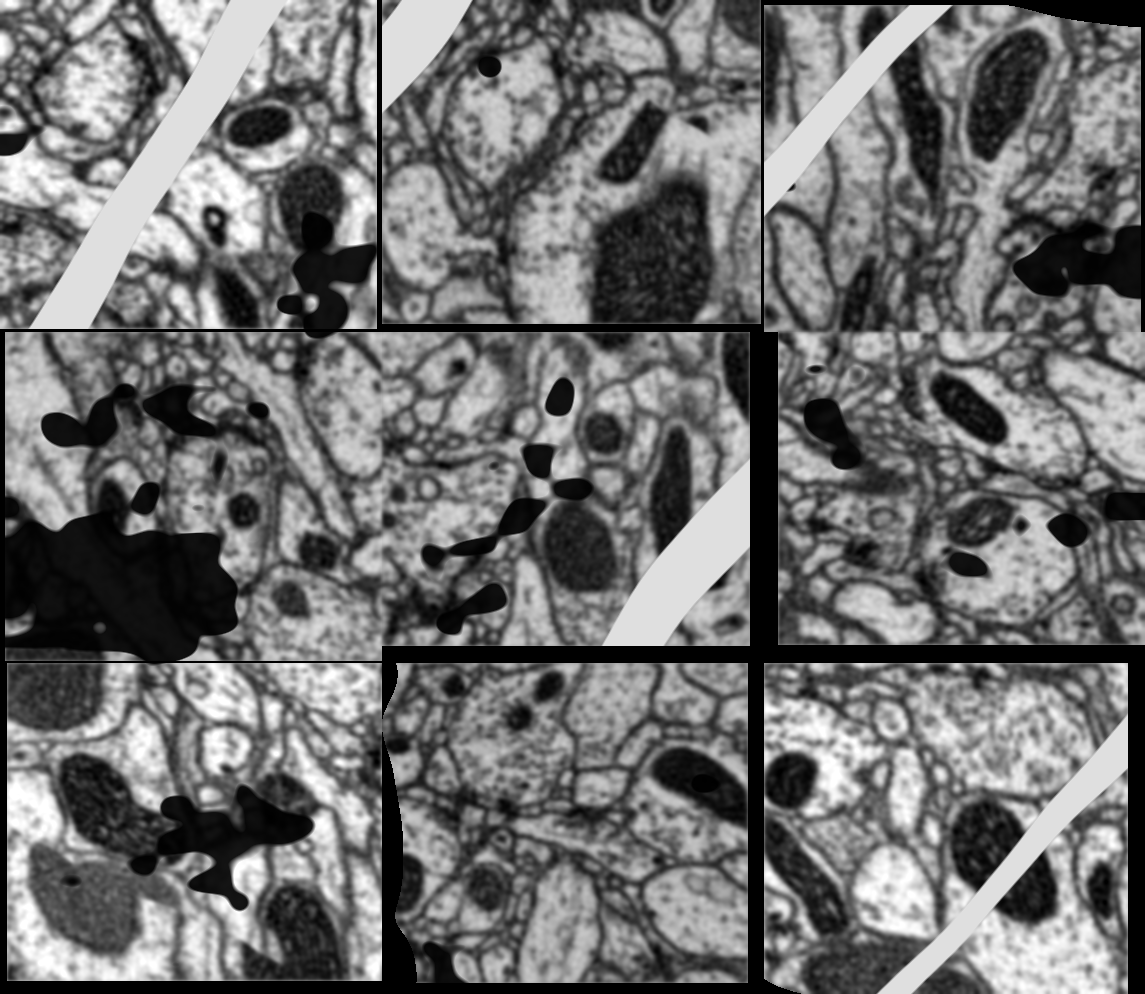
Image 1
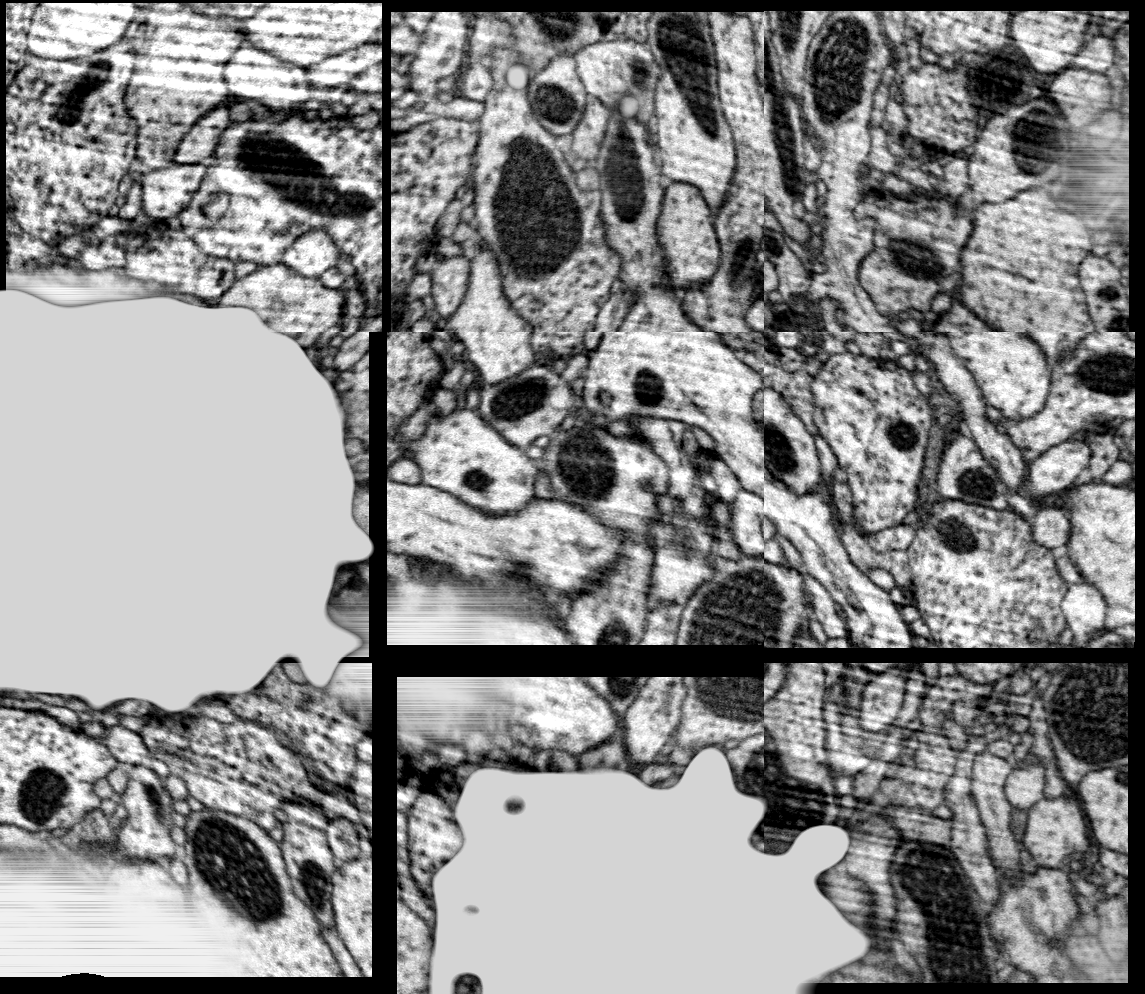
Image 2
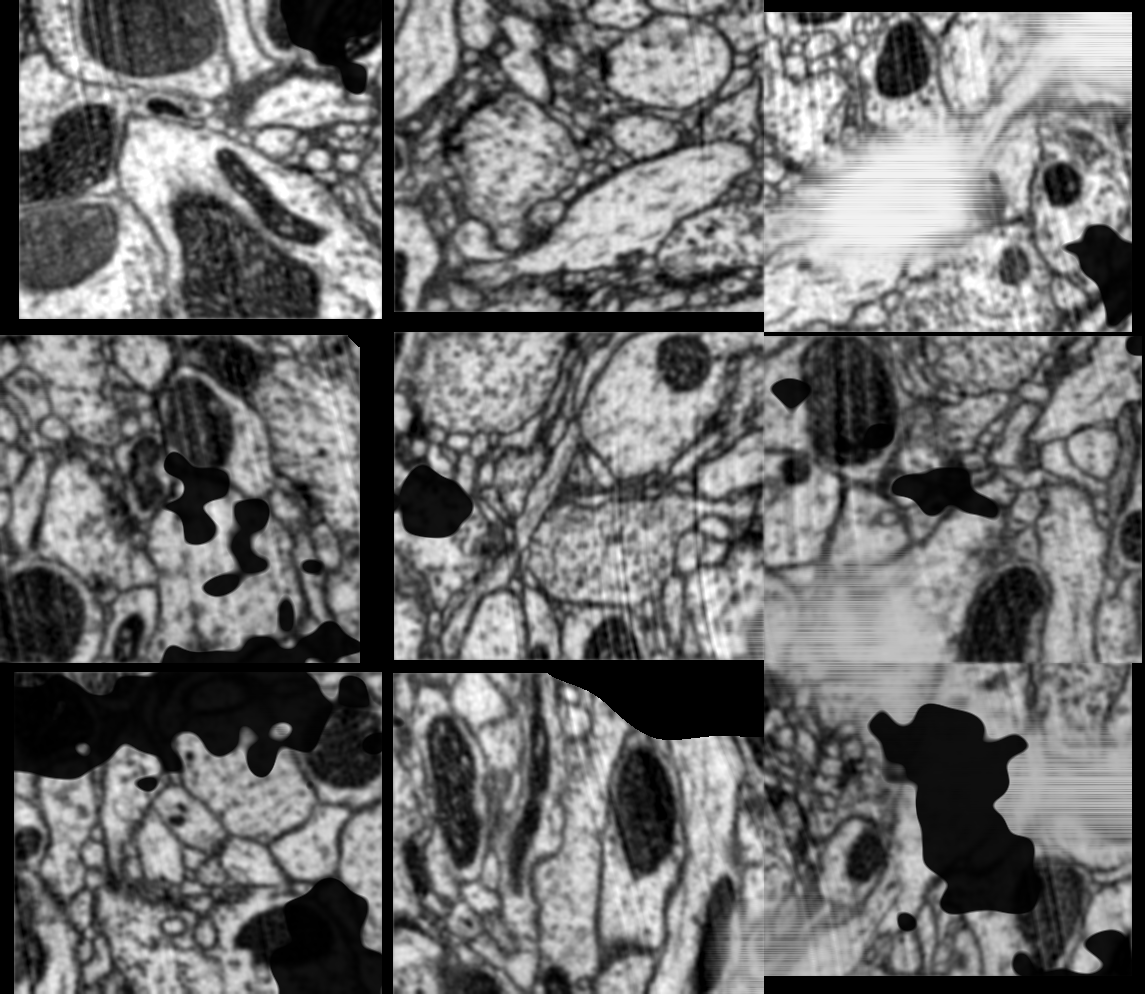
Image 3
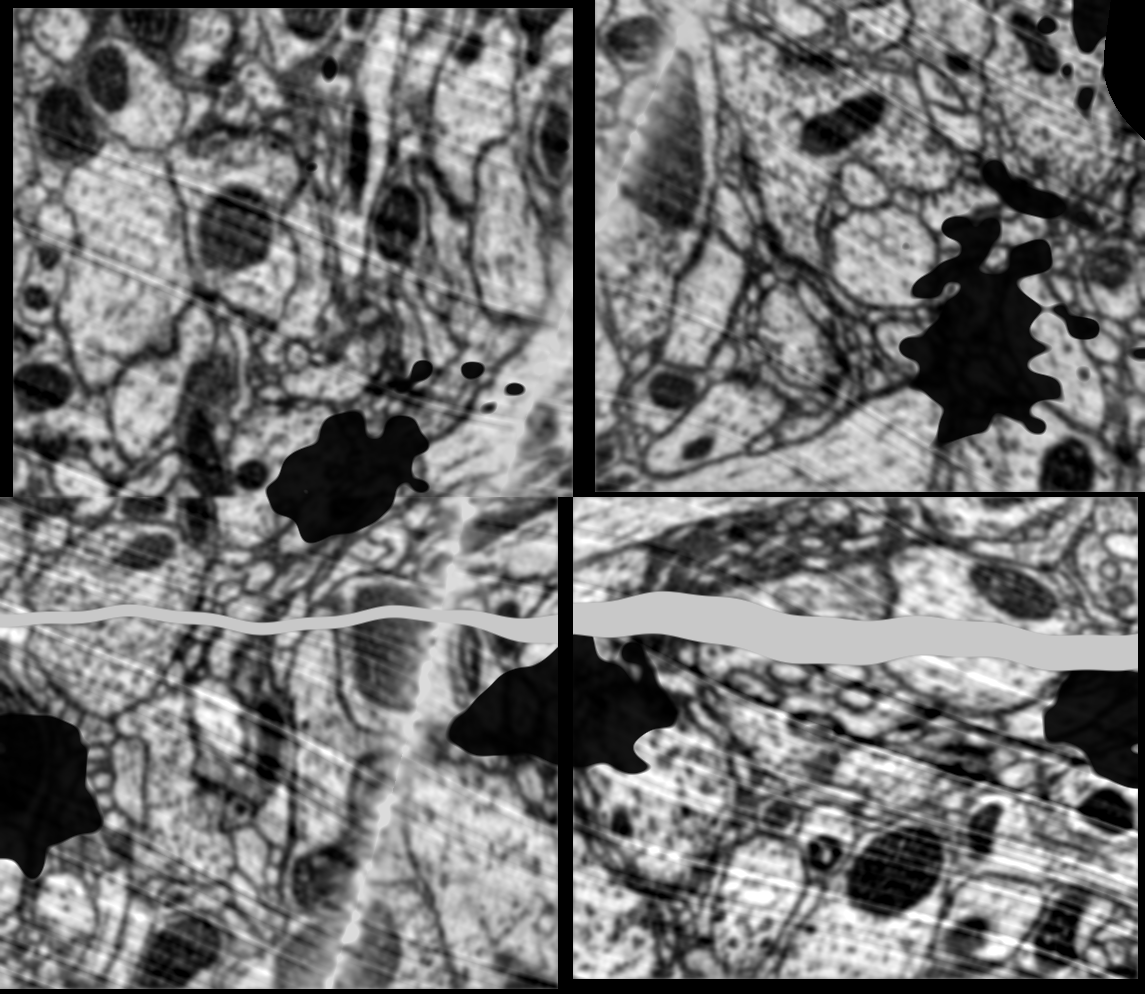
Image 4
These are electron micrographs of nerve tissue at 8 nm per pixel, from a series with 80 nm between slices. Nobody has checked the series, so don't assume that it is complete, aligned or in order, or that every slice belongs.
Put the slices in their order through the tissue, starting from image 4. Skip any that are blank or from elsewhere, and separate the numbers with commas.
4, 2, 1, 3

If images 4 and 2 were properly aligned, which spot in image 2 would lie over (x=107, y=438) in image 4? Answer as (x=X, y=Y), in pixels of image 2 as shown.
(x=1047, y=417)

